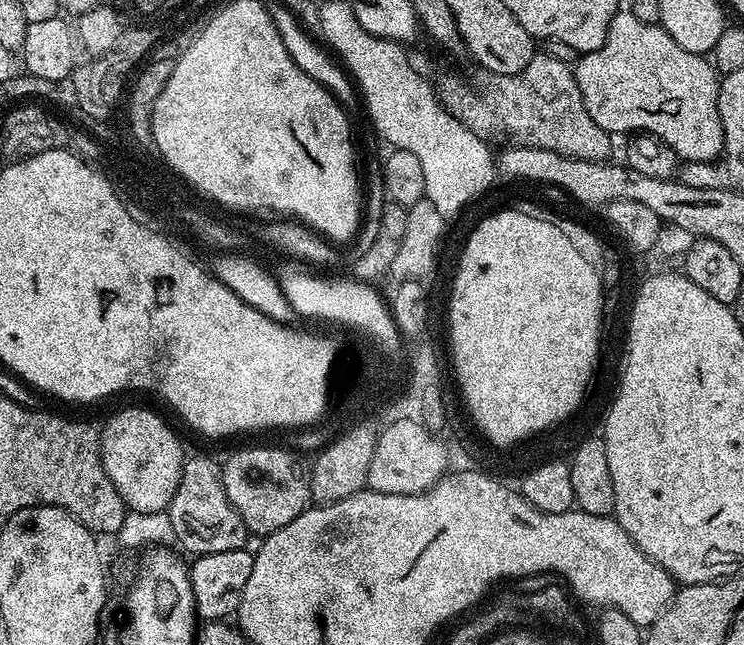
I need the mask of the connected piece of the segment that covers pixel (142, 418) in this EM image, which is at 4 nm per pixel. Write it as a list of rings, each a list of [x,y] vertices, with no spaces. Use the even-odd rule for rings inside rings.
[[[124,408],[105,422],[98,435],[100,461],[110,482],[114,482],[114,490],[118,490],[125,509],[142,514],[168,509],[174,490],[178,490],[186,459],[186,451],[175,430],[148,408]]]

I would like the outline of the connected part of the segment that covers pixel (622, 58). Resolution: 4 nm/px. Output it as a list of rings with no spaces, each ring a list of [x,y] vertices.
[[[630,10],[617,11],[602,47],[583,53],[577,60],[580,61],[575,61],[574,71],[586,110],[602,130],[610,134],[636,134],[643,130],[669,144],[684,162],[712,162],[723,153],[724,122],[717,69],[707,55],[682,50],[659,24],[638,22]]]

